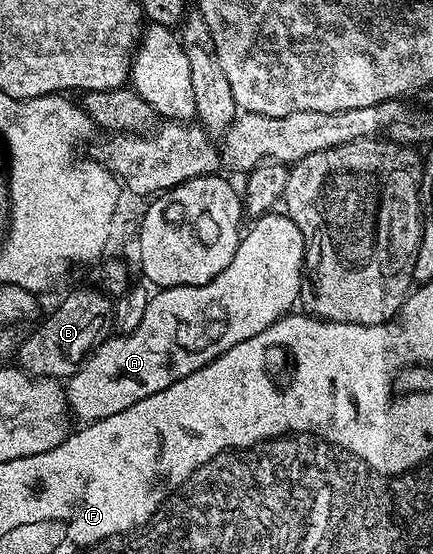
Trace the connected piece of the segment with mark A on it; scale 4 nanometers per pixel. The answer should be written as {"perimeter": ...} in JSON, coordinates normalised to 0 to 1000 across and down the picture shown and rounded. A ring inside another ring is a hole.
{"perimeter":[[[626,383],[619,386],[605,388],[603,394],[584,395],[575,403],[580,408],[570,412],[566,410],[564,421],[552,428],[550,433],[550,446],[545,448],[545,462],[536,462],[536,477],[527,477],[527,484],[517,484],[517,491],[508,491],[508,498],[499,498],[487,509],[480,513],[471,513],[469,516],[388,516],[374,522],[367,522],[365,525],[358,525],[360,529],[356,534],[353,531],[339,540],[339,547],[333,560],[333,572],[328,578],[323,578],[323,585],[314,588],[314,592],[307,596],[300,603],[289,605],[261,605],[254,608],[247,608],[245,614],[240,614],[236,619],[229,619],[219,632],[187,655],[187,661],[166,675],[166,679],[159,681],[159,686],[152,693],[152,706],[155,706],[155,731],[159,733],[159,738],[169,744],[169,749],[180,756],[180,753],[189,755],[187,760],[194,762],[210,762],[210,760],[226,760],[231,756],[247,755],[249,751],[266,749],[268,744],[282,744],[291,736],[300,735],[305,729],[319,727],[323,722],[337,720],[342,715],[356,713],[360,708],[376,706],[379,700],[388,700],[397,693],[406,693],[406,686],[425,686],[425,679],[443,679],[443,671],[453,671],[462,664],[471,664],[478,661],[480,655],[485,655],[490,650],[499,650],[506,646],[517,635],[527,635],[533,632],[538,625],[545,621],[554,621],[564,614],[582,614],[582,606],[591,606],[600,599],[610,599],[617,592],[621,592],[628,583],[633,583],[635,578],[642,574],[649,574],[656,567],[667,567],[672,561],[681,558],[679,543],[691,543],[693,532],[700,529],[702,523],[702,475],[707,471],[707,430],[697,421],[693,419],[693,412],[686,404],[681,404],[679,399],[672,397],[672,394],[663,394],[658,384],[651,383]]]}

